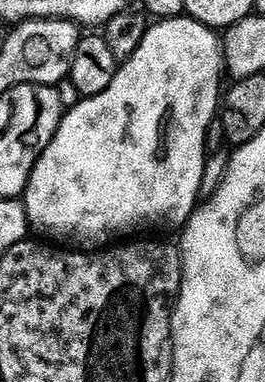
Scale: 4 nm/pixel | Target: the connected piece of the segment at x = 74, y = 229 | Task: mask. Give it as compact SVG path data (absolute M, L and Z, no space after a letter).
M186 16L156 21L148 29L145 40L141 40L141 48L137 48L137 52L133 52L131 59L120 65L118 72L113 76L113 84L109 84L109 88L105 88L105 92L101 92L97 96L83 98L75 107L64 113L53 140L37 160L27 185L25 205L30 229L32 231L40 230L41 233L48 234L51 237L48 239L54 240L56 243L74 244L79 248L87 248L90 247L87 246L90 242L107 244L112 240L126 239L128 237L128 235L126 236L127 229L130 226L135 230L147 230L150 226L176 226L176 228L186 226L187 219L195 213L197 203L201 198L199 189L209 153L207 134L211 126L217 121L217 115L221 110L223 82L225 86L225 51L223 38L216 31L210 30L208 26L202 26L199 22Z

